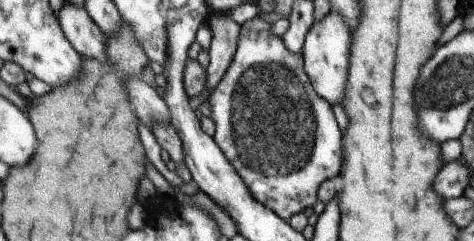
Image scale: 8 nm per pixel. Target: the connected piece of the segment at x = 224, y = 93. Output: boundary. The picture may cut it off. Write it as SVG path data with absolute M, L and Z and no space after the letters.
M259 16L254 17L241 24L241 27L242 34L240 34L232 64L230 64L226 76L222 78L222 82L218 84L218 88L214 90L212 100L210 100L210 102L212 102L211 117L214 119L216 126L216 134L214 134L213 137L218 143L218 146L221 146L224 154L229 158L229 162L233 163L234 168L238 170L238 174L245 180L254 198L256 198L258 202L262 202L264 206L270 207L270 210L277 211L278 216L289 221L293 216L296 216L296 214L309 213L312 206L319 200L319 190L322 184L326 181L334 180L334 176L340 174L340 170L342 170L342 160L344 160L344 158L342 158L342 156L344 156L344 154L342 154L342 148L344 148L344 146L342 146L342 132L340 132L340 126L338 126L338 122L336 122L332 104L318 94L310 80L309 74L306 72L304 54L302 52L300 54L290 52L290 50L284 46L282 36L272 34L272 30L270 30L272 26L266 22L264 18Z

